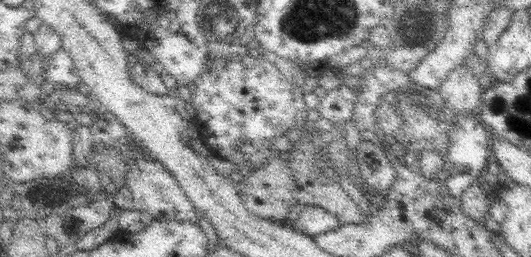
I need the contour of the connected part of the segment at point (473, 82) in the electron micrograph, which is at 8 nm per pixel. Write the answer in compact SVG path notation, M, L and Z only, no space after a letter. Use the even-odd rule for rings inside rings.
M462 63L448 73L438 90L453 113L470 115L480 107L482 89L477 77Z

